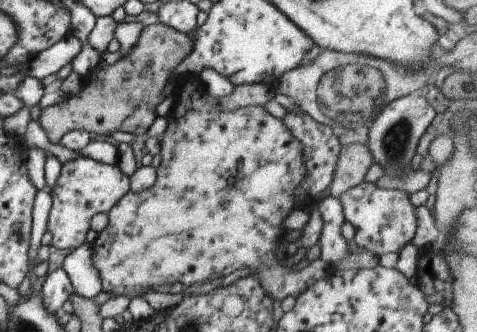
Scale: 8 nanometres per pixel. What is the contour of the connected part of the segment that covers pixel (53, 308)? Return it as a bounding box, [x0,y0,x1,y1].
[41,267,75,316]

